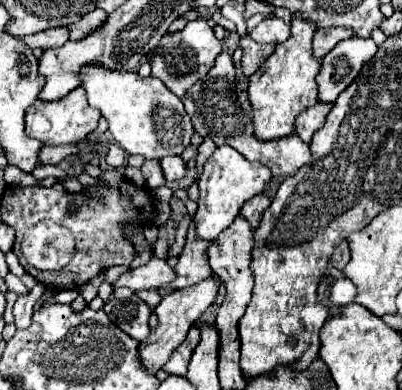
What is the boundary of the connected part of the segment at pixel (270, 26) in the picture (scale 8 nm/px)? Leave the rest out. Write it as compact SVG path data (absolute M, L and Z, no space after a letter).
M275 16L263 20L259 26L251 30L251 38L259 44L269 44L269 42L279 44L279 42L285 42L289 34L291 34L291 26Z

